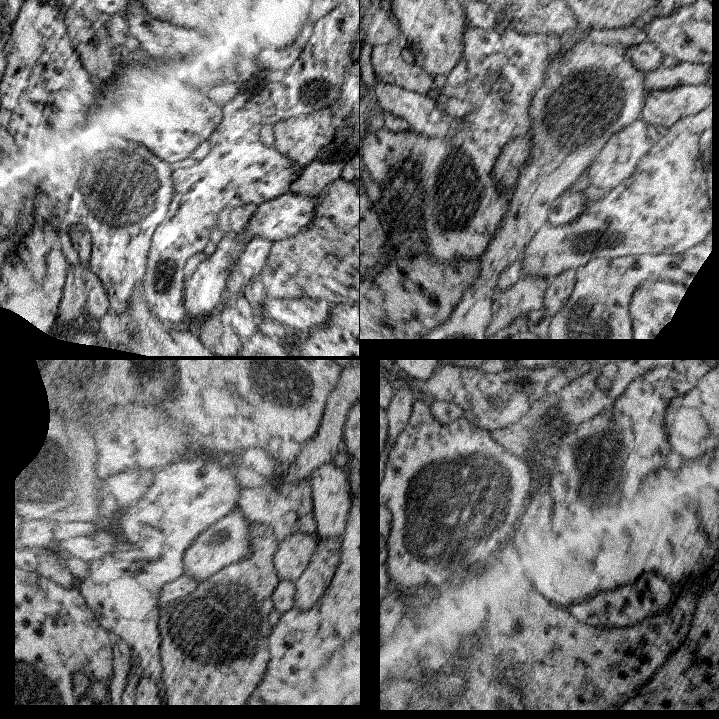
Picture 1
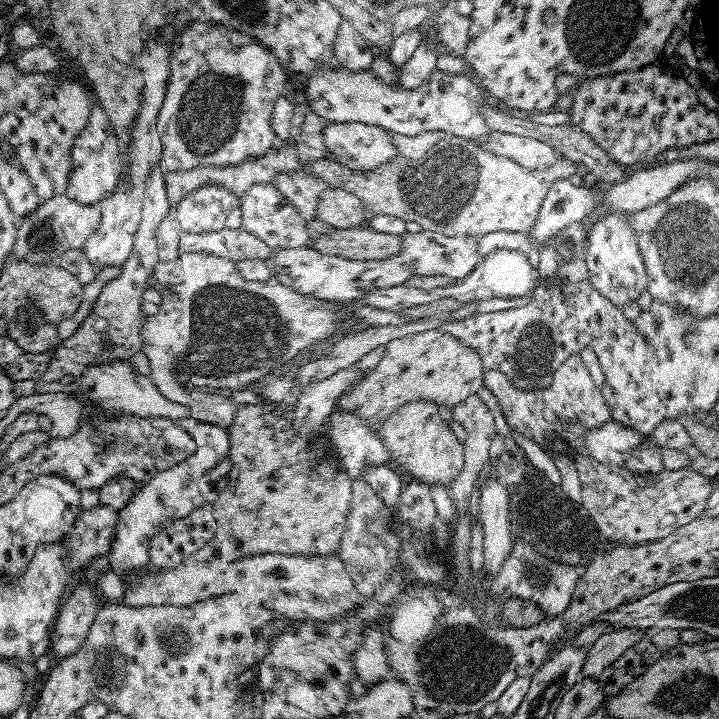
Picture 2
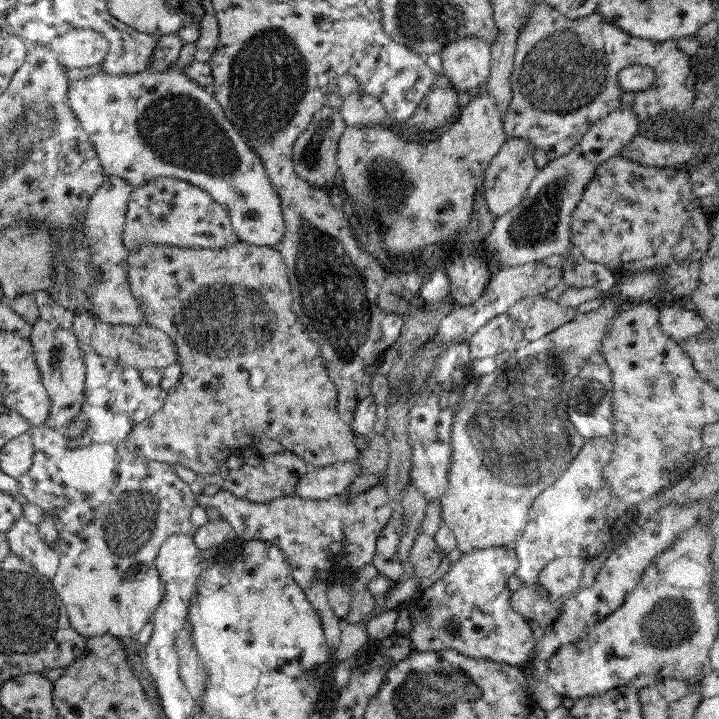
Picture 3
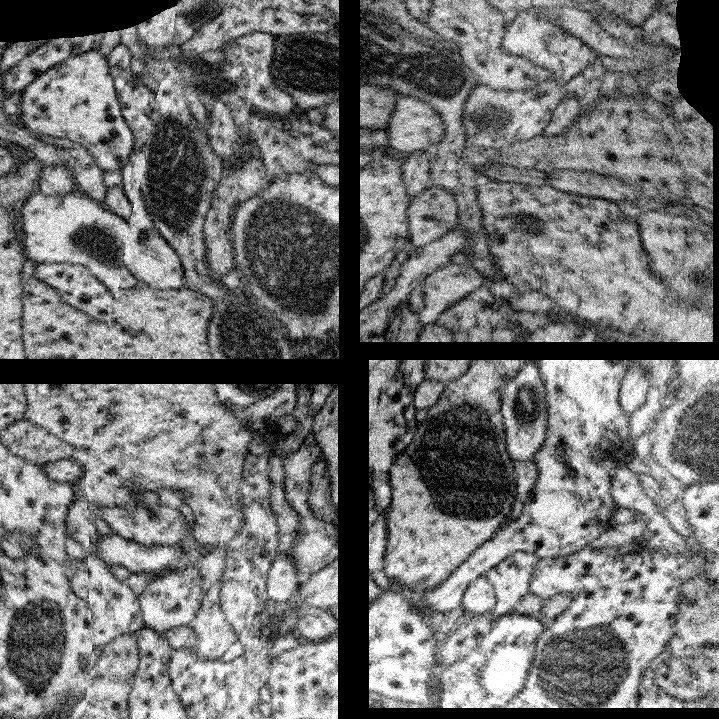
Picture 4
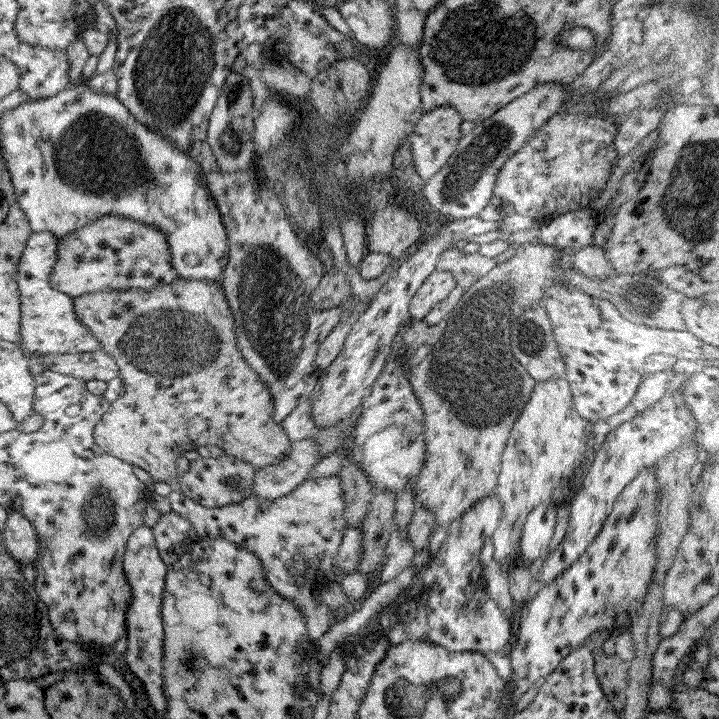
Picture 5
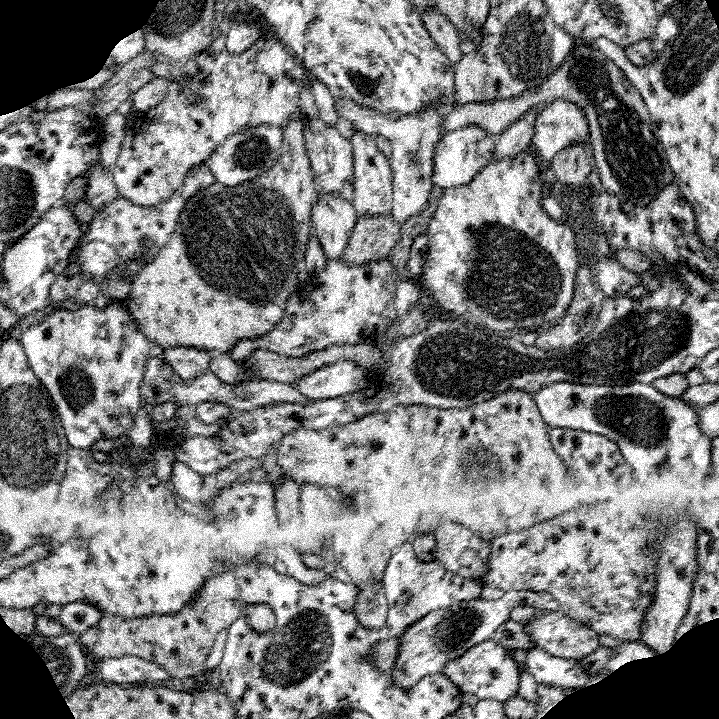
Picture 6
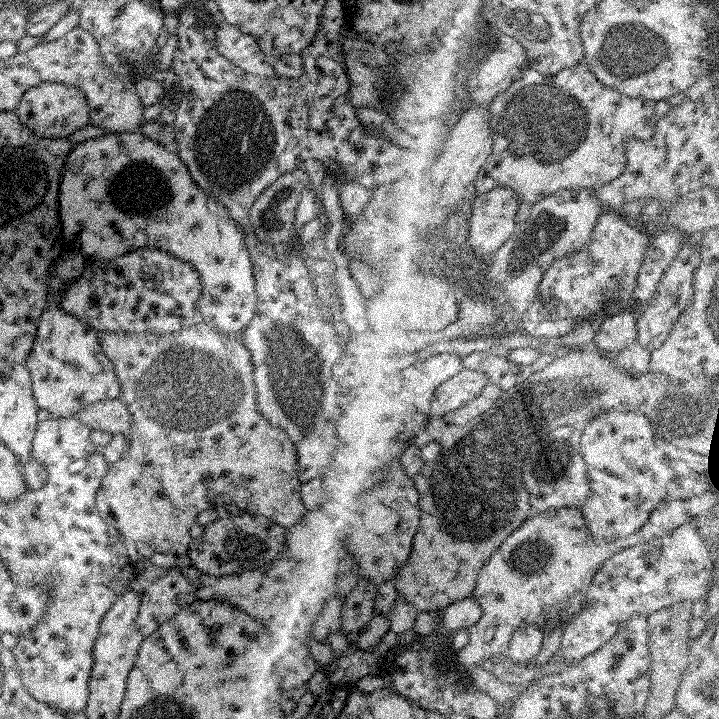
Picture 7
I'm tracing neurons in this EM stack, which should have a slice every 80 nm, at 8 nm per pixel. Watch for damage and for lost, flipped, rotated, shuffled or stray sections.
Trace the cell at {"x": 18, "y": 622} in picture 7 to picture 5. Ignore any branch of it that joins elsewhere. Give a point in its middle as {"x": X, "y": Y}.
{"x": 19, "y": 537}

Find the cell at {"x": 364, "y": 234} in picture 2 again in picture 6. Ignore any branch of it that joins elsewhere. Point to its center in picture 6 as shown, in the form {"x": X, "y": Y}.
{"x": 375, "y": 238}

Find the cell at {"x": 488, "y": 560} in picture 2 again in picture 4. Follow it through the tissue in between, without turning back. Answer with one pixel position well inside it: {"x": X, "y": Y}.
{"x": 112, "y": 549}

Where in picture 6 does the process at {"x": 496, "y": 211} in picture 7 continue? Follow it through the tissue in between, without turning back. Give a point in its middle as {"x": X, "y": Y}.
{"x": 459, "y": 155}

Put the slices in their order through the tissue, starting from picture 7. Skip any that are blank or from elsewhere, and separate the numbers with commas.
7, 5, 3, 6, 4, 1, 2

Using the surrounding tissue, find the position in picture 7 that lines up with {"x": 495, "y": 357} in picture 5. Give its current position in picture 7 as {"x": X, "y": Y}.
{"x": 504, "y": 474}

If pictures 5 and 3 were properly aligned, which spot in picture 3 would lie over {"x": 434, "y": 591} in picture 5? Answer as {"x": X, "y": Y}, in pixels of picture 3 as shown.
{"x": 455, "y": 605}

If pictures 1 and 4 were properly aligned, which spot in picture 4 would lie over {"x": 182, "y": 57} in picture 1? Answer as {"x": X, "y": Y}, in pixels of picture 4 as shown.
{"x": 402, "y": 607}

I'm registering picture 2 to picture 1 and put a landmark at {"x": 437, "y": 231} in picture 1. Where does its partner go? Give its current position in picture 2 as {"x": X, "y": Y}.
{"x": 573, "y": 568}

